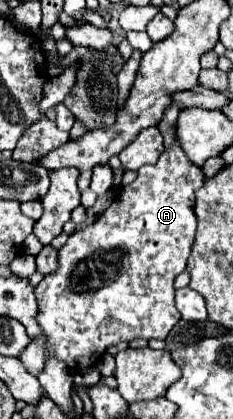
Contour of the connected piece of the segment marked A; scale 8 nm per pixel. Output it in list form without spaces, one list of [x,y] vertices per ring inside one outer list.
[[[177,134],[173,144],[159,156],[159,162],[139,168],[137,174],[139,176],[129,186],[121,188],[119,196],[97,218],[95,224],[69,236],[67,244],[59,250],[59,268],[39,282],[35,294],[41,314],[37,320],[45,330],[45,340],[31,340],[31,344],[21,354],[23,366],[33,376],[41,372],[45,350],[57,354],[57,358],[61,358],[71,372],[81,372],[83,368],[93,366],[109,346],[117,342],[131,342],[135,338],[165,340],[171,328],[179,322],[181,316],[175,310],[173,280],[185,270],[191,246],[195,242],[195,190],[205,184],[205,176],[201,168],[193,166],[193,162],[185,158]]]

